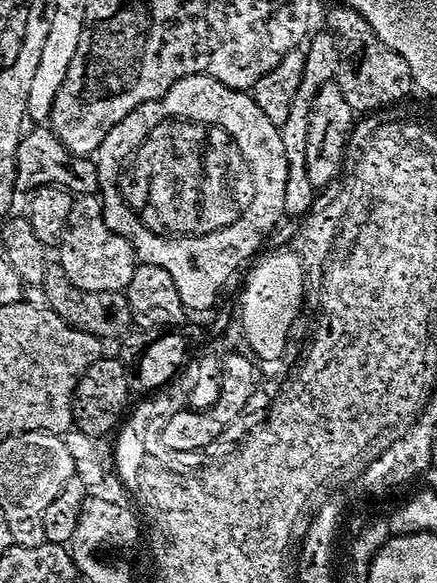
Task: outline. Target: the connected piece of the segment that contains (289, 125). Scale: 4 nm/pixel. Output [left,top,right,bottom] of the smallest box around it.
[279,33,342,219]

